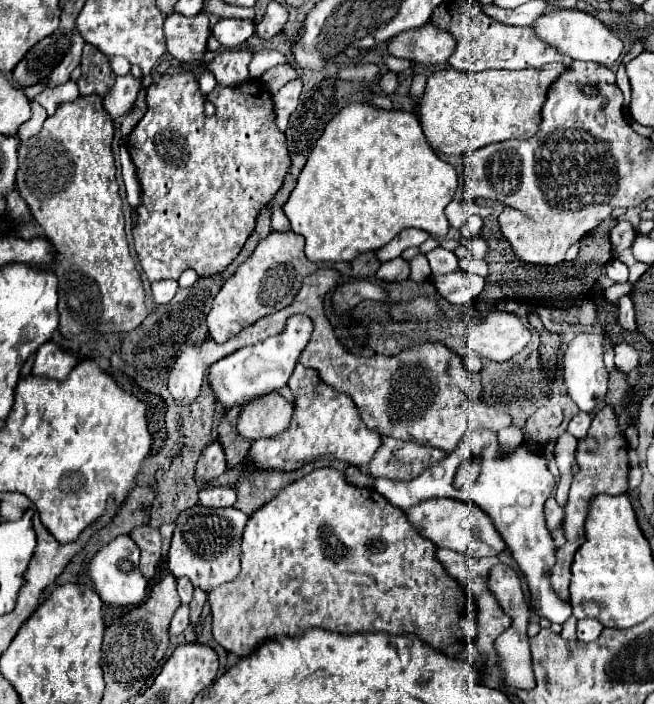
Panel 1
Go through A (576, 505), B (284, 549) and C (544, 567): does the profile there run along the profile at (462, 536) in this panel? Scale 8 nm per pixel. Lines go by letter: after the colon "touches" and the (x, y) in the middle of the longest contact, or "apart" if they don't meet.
A: apart
B: touches (415, 525)
C: touches (467, 502)

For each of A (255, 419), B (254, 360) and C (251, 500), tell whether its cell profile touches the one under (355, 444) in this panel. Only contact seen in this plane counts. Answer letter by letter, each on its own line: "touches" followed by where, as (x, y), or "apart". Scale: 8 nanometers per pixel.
A: touches (283, 431)
B: touches (292, 372)
C: touches (272, 470)

